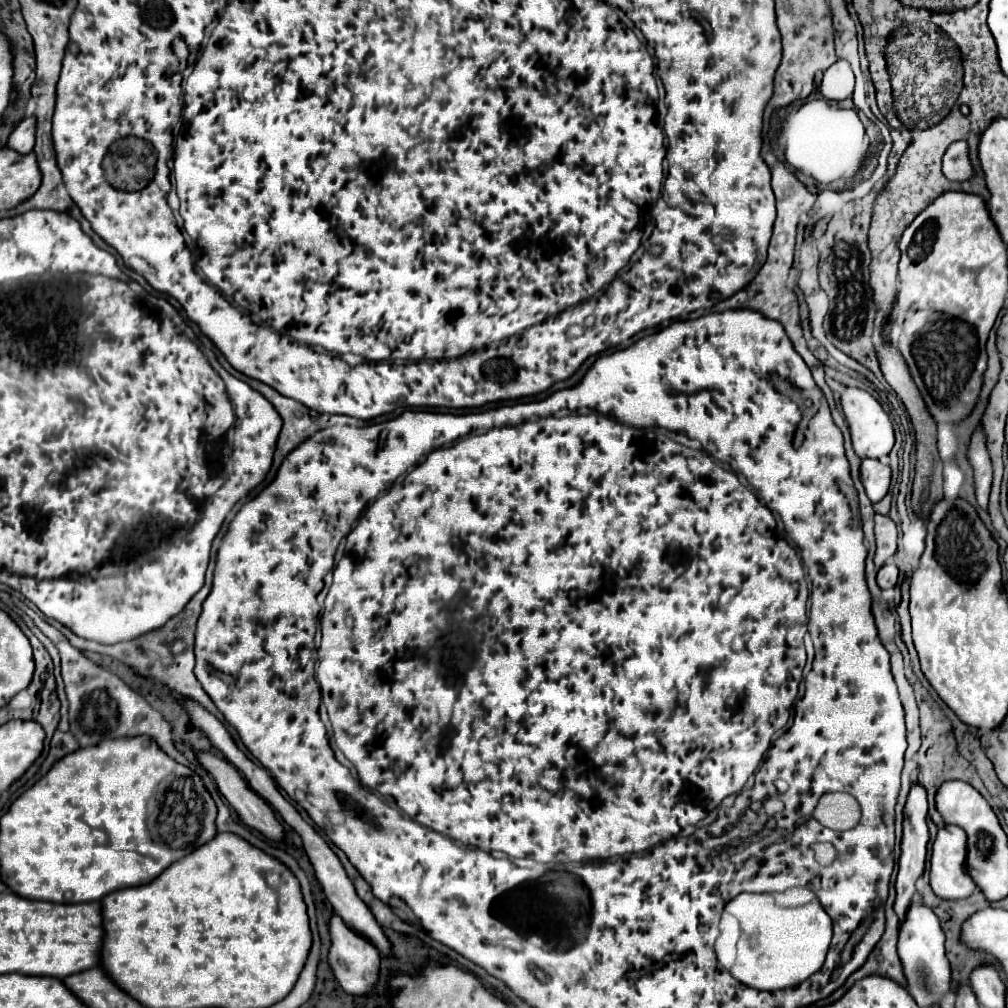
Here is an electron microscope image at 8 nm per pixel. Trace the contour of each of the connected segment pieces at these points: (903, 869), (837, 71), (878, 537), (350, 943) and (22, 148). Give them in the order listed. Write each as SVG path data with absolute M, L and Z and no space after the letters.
M919 782L911 784L907 804L903 810L903 840L901 840L901 856L899 856L899 872L897 872L897 900L895 900L895 912L903 920L903 912L907 912L907 906L911 904L915 896L915 882L923 874L925 868L925 852L927 852L927 842L929 842L929 832L927 832L927 792Z
M837 60L833 66L829 66L823 72L823 82L819 86L819 92L827 100L845 100L853 94L855 76L851 66L845 60Z
M875 514L875 566L881 568L897 550L897 528L889 516Z
M333 914L329 920L329 936L331 936L331 948L329 948L327 962L333 970L339 986L347 994L371 992L375 982L377 982L377 976L379 976L379 950L371 942L361 938L357 932L349 930L349 926L337 914Z
M35 116L23 118L15 126L15 130L9 136L7 146L21 152L21 154L29 154L33 150L33 146L35 146Z

